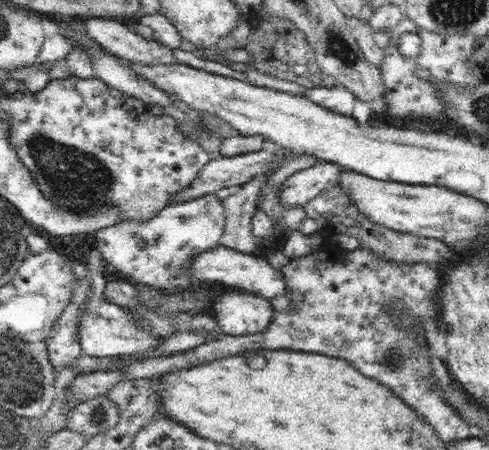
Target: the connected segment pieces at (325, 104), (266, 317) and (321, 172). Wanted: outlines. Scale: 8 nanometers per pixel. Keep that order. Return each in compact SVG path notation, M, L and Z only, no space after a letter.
M343 85L332 88L317 86L308 92L308 98L317 106L341 116L353 116L356 96Z
M231 292L216 298L215 316L219 320L221 333L262 335L274 323L275 308L273 301L264 297Z
M320 161L318 164L298 171L281 185L281 204L283 207L300 204L305 206L309 200L318 196L332 183L339 183L348 170L337 162Z

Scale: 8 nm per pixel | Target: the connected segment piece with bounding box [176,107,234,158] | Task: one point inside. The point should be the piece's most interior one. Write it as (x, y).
(207, 129)

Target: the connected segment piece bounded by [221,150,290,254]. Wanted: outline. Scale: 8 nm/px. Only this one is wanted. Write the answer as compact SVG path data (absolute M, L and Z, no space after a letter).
M280 151L281 156L272 158L272 161L262 172L250 178L248 182L233 188L227 198L222 200L227 214L226 228L221 244L243 253L253 253L256 250L256 237L252 232L252 220L259 210L259 201L264 189L269 185L275 170L286 160L285 154L289 151Z

